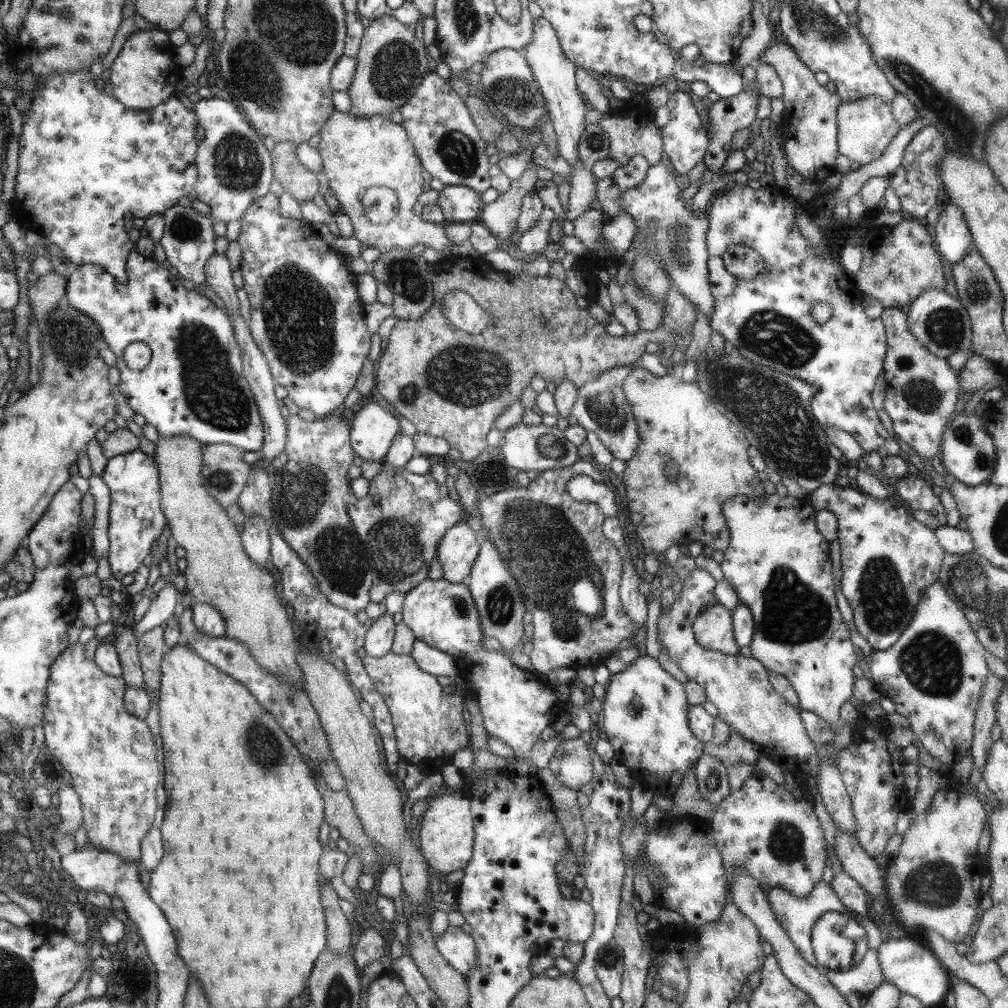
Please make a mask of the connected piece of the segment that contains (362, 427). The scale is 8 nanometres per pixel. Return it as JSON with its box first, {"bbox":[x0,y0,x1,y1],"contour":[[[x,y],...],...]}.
{"bbox":[350,398,401,462],"contour":[[[374,398],[362,402],[350,422],[354,452],[364,461],[380,462],[401,430],[397,418]]]}

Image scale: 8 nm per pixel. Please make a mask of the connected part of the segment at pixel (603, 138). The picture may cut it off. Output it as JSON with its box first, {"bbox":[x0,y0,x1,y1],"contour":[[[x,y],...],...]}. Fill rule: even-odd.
{"bbox":[578,124,610,169],"contour":[[[588,124],[583,130],[578,144],[578,159],[590,169],[597,160],[609,156],[610,137],[598,124]]]}

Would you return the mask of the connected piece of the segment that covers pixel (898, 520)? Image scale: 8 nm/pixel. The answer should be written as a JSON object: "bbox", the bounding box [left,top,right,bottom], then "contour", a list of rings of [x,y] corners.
{"bbox":[805,483,946,651],"contour":[[[834,483],[816,487],[805,498],[818,511],[826,510],[836,514],[843,571],[842,592],[852,607],[856,630],[870,642],[875,651],[889,650],[913,622],[926,587],[939,580],[946,554],[937,539],[937,533],[926,528],[923,523],[916,522],[908,512],[906,501],[896,500],[894,494],[888,499],[874,499],[868,493],[862,494],[850,487],[840,488]]]}

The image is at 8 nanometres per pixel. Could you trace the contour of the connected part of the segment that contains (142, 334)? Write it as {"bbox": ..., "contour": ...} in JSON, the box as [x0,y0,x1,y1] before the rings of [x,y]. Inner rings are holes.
{"bbox":[68,249,265,451],"contour":[[[134,249],[129,255],[129,280],[122,283],[112,273],[108,273],[106,268],[98,264],[86,264],[80,268],[74,268],[69,280],[68,300],[71,306],[78,308],[81,312],[88,314],[91,318],[98,321],[98,325],[102,327],[104,337],[108,341],[109,348],[117,355],[118,368],[121,372],[120,390],[126,397],[128,406],[134,410],[136,414],[142,414],[146,418],[148,424],[156,427],[156,430],[164,438],[172,438],[172,436],[192,436],[196,438],[204,447],[210,444],[229,444],[242,448],[243,451],[260,451],[265,442],[264,421],[261,419],[260,409],[258,408],[256,397],[253,395],[252,386],[249,385],[248,378],[244,376],[244,361],[240,360],[240,345],[237,341],[237,333],[232,328],[230,318],[220,308],[214,306],[214,302],[210,298],[206,298],[204,294],[198,294],[196,290],[186,290],[182,286],[182,282],[170,274],[166,268],[162,268],[158,262],[144,258],[142,254]],[[132,342],[144,342],[148,344],[148,348],[152,350],[152,358],[150,363],[144,370],[130,370],[126,365],[126,346]]]}

